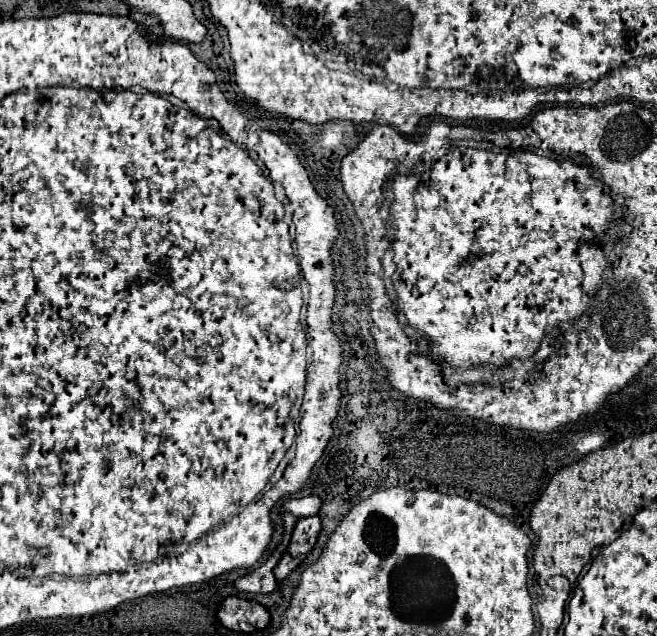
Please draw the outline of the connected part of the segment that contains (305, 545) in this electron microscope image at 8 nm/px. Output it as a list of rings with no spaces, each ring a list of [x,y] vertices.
[[[309,516],[307,520],[299,520],[285,556],[275,566],[275,578],[279,582],[285,580],[289,576],[289,572],[293,572],[307,558],[307,554],[315,548],[319,532],[321,532],[319,516]]]

